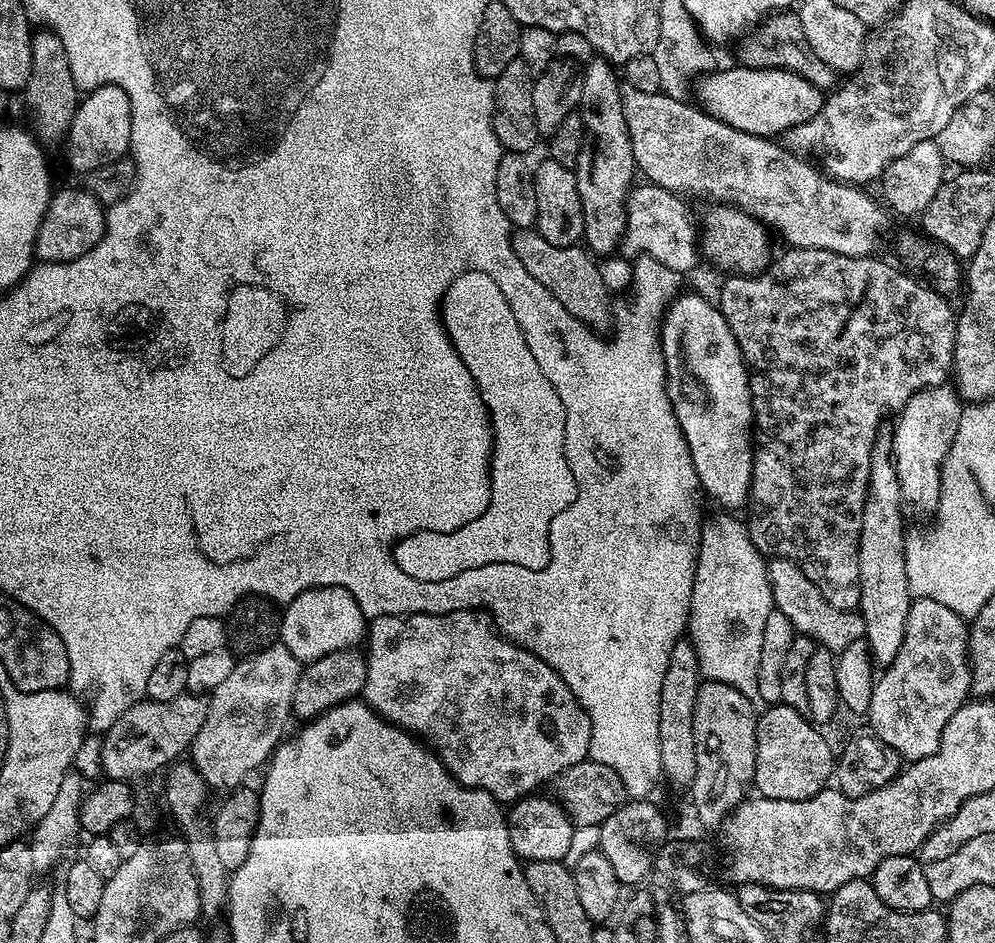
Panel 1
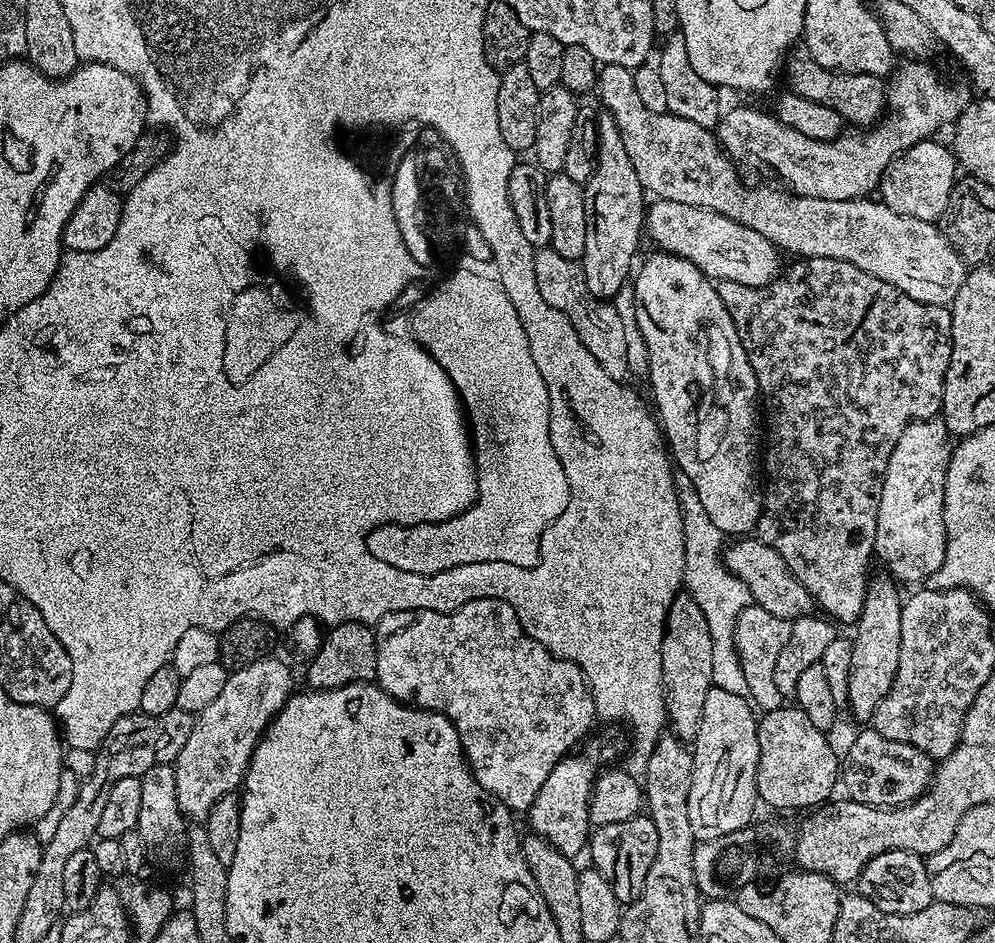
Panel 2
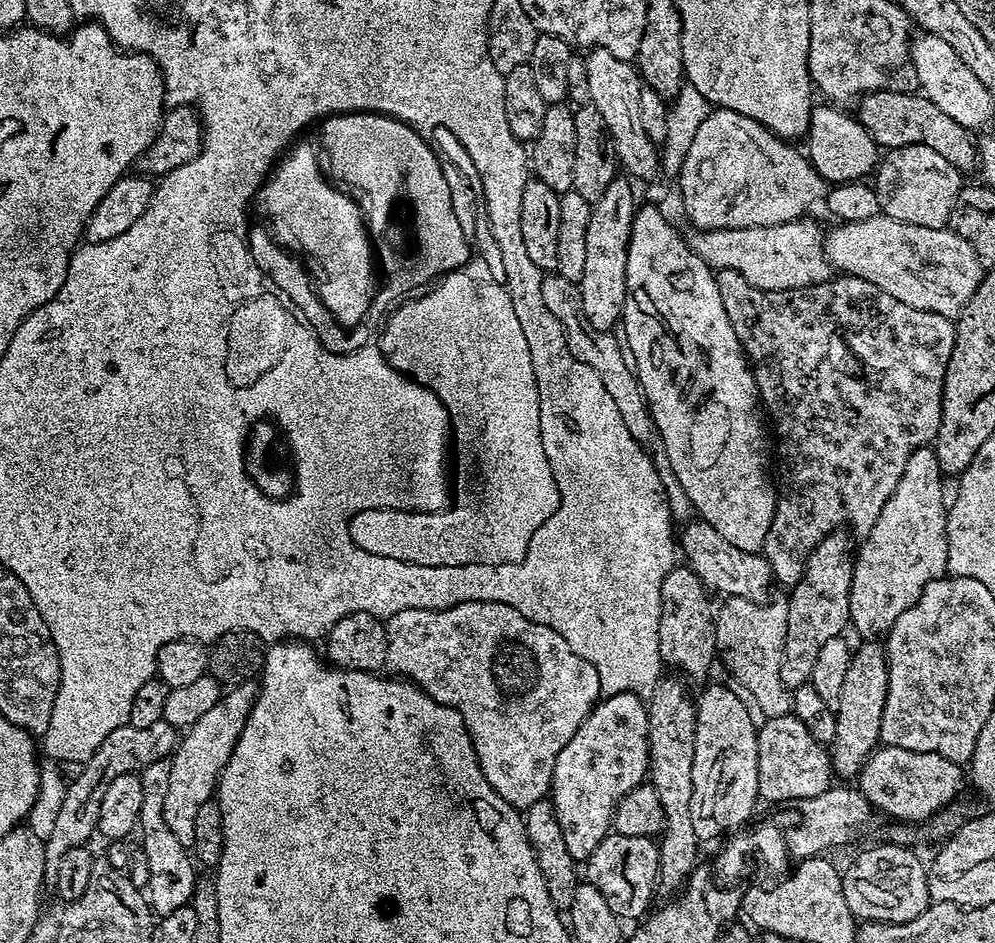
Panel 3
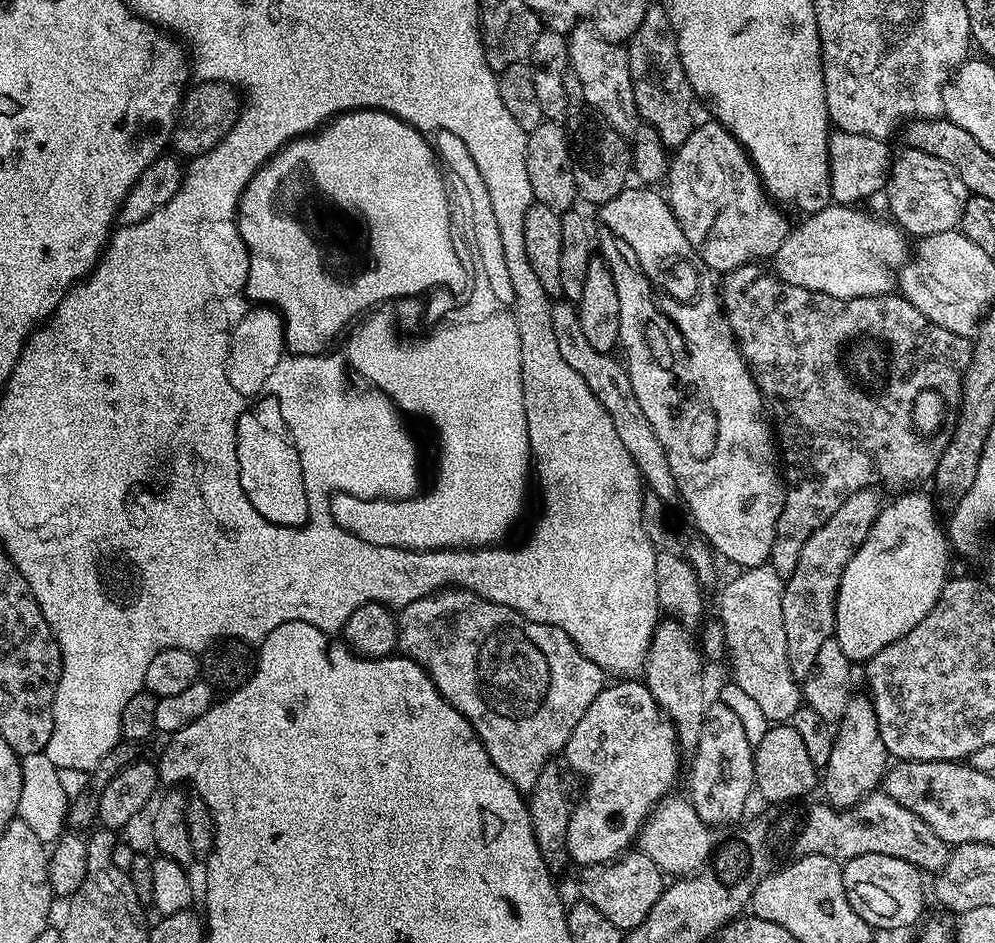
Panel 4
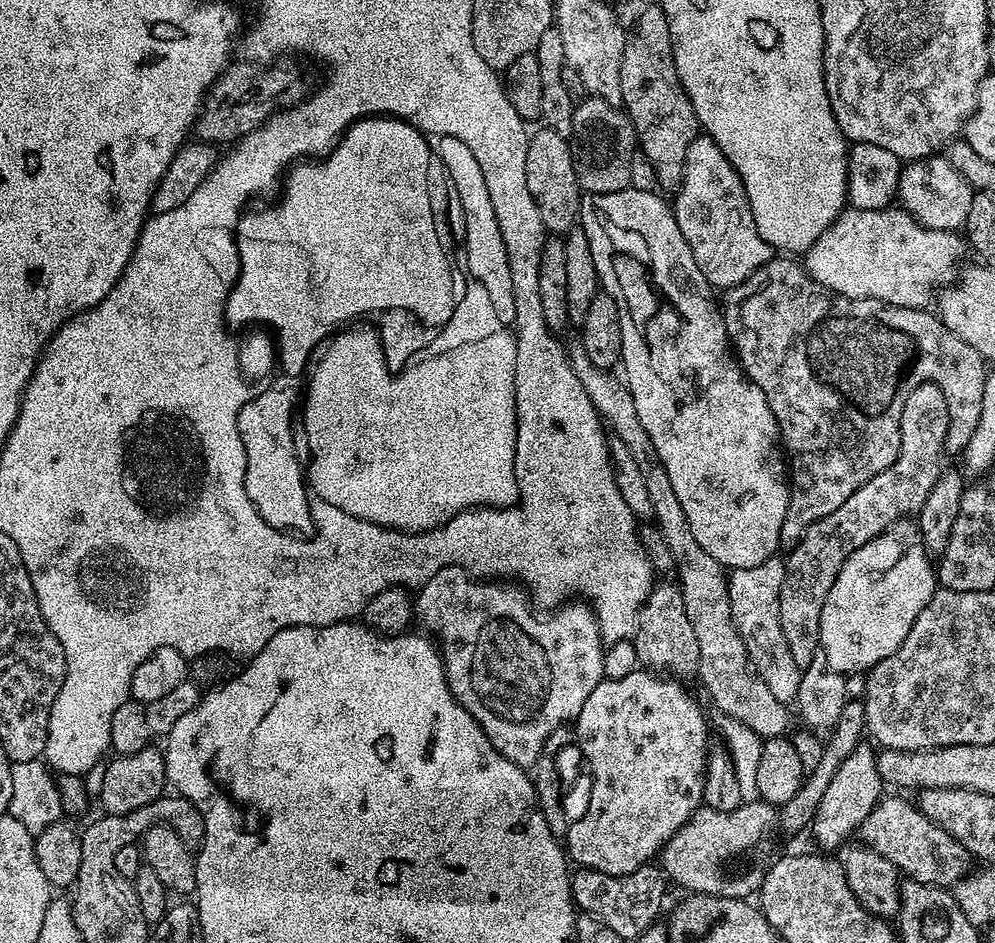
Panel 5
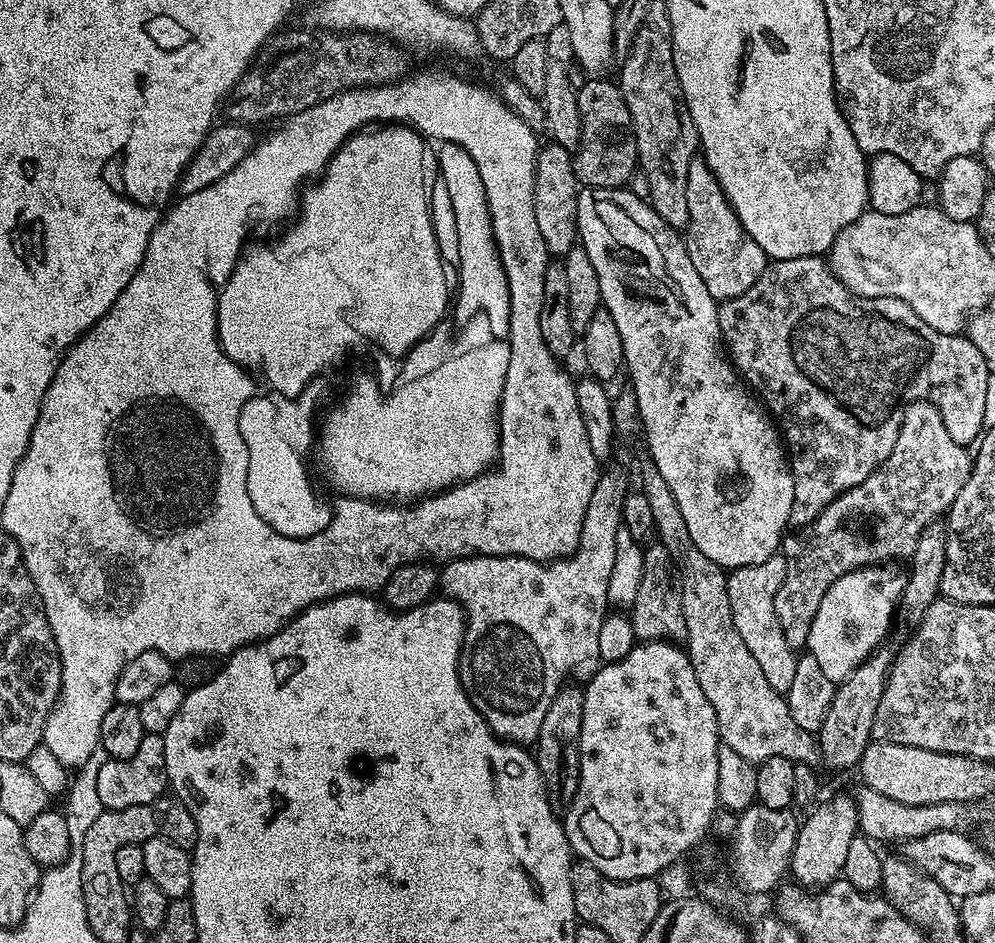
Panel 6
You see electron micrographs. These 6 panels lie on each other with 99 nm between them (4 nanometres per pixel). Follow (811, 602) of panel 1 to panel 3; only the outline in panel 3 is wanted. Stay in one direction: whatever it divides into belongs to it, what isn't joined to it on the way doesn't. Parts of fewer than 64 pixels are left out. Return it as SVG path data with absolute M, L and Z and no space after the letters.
M693 518L683 525L678 532L678 548L686 559L687 567L713 593L721 592L721 597L737 596L738 598L750 598L761 602L769 599L768 591L774 588L770 562L760 552L747 552L738 550L738 546L730 546L714 526L710 526L705 520Z

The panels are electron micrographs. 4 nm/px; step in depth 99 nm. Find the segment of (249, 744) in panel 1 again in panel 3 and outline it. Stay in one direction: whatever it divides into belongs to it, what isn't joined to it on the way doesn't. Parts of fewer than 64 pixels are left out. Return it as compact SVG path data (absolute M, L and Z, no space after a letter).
M252 682L229 687L222 699L179 737L179 743L170 756L170 788L163 803L162 817L170 832L186 849L191 849L194 842L194 818L198 814L198 806L213 799L222 770L234 754L234 746L246 726L246 718L257 695L257 685Z

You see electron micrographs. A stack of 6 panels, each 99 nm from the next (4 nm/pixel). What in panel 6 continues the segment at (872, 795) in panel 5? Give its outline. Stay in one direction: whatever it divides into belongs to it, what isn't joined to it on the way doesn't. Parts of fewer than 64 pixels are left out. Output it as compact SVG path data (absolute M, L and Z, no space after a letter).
M851 795L836 796L825 804L817 803L807 815L805 820L799 821L796 829L790 876L802 888L819 890L843 873L846 850L858 835L855 801Z

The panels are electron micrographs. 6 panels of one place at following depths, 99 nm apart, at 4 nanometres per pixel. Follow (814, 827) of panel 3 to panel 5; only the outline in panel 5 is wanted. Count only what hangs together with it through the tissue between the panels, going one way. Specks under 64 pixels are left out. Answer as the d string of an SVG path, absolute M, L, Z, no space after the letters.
M885 795L881 798L874 806L874 810L870 810L870 814L858 829L858 836L864 839L861 840L863 847L882 854L882 858L886 858L891 862L909 880L917 880L930 886L951 889L959 880L963 880L968 875L974 864L973 856L968 853L966 846L962 846L962 842L958 842L950 834L946 834L946 830L942 830L942 826L930 822L930 818L922 815L919 807L913 801L911 804L910 801L903 800L900 797L903 795L892 795L896 796Z

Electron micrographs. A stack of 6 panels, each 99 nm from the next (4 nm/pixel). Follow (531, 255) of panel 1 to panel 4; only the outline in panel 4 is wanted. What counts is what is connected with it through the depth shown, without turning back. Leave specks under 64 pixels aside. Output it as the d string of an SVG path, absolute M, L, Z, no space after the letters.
M556 302L552 306L554 322L554 338L558 338L558 351L566 358L566 366L578 370L582 378L586 378L586 386L602 402L606 414L610 414L610 422L614 422L614 431L622 446L626 446L626 454L634 458L634 466L638 466L640 478L647 491L659 498L661 502L672 506L680 500L678 482L674 482L674 470L670 470L670 461L666 458L666 450L662 450L662 442L658 442L658 434L654 434L654 426L650 426L646 414L642 414L642 406L638 406L638 398L634 395L634 386L630 386L627 367L615 360L615 355L594 350L586 334L582 334L580 314L577 305L572 302Z

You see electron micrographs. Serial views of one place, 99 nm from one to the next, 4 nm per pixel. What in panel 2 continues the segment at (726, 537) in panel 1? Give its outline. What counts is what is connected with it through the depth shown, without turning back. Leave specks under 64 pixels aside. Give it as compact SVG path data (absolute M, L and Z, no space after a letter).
M687 482L676 489L680 514L682 516L682 534L684 535L684 582L683 587L688 595L698 602L702 614L706 614L706 626L710 626L710 642L714 642L714 674L712 683L722 690L730 690L730 694L738 694L751 701L750 685L746 682L746 674L742 674L742 662L734 642L734 626L738 626L738 614L746 610L752 603L750 590L746 584L735 576L724 565L722 555L726 547L726 537L714 522L710 522L710 514L702 510L702 502Z

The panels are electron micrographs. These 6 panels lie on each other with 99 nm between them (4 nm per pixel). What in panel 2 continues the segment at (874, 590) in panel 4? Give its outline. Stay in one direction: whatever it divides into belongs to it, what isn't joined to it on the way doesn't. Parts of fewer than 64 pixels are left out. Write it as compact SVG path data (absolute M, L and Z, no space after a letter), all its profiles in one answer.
M933 418L931 420L918 420L908 425L908 429L902 434L902 438L898 438L898 442L894 446L894 450L890 454L890 458L888 459L888 465L886 466L886 474L884 475L884 485L882 486L882 494L880 495L880 505L878 506L878 518L876 519L876 547L874 549L874 556L877 561L881 560L882 563L885 564L887 575L891 576L893 580L897 582L903 582L905 580L908 584L916 584L919 585L921 582L919 580L924 580L927 578L935 577L936 571L940 569L942 566L942 562L944 561L944 555L946 554L946 546L948 545L948 535L946 534L946 526L944 525L944 495L946 494L946 478L948 477L948 462L952 459L953 449L948 448L948 440L950 441L948 427L944 425L943 419Z

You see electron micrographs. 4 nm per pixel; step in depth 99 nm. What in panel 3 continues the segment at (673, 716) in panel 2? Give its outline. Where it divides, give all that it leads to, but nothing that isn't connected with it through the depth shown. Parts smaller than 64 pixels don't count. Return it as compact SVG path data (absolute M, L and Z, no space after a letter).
M677 566L662 578L662 602L658 618L658 646L660 658L681 677L692 680L709 679L708 671L712 660L717 659L716 651L716 612L714 604L708 601L709 589L687 566Z

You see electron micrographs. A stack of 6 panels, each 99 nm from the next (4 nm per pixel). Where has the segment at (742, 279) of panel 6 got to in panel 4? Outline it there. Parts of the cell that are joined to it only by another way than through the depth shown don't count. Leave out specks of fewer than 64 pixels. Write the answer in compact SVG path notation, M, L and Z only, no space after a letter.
M697 123L686 142L675 149L666 179L666 199L698 258L713 273L727 274L744 264L763 261L763 256L775 257L789 234L790 223L765 192L742 145L720 124L707 123Z

